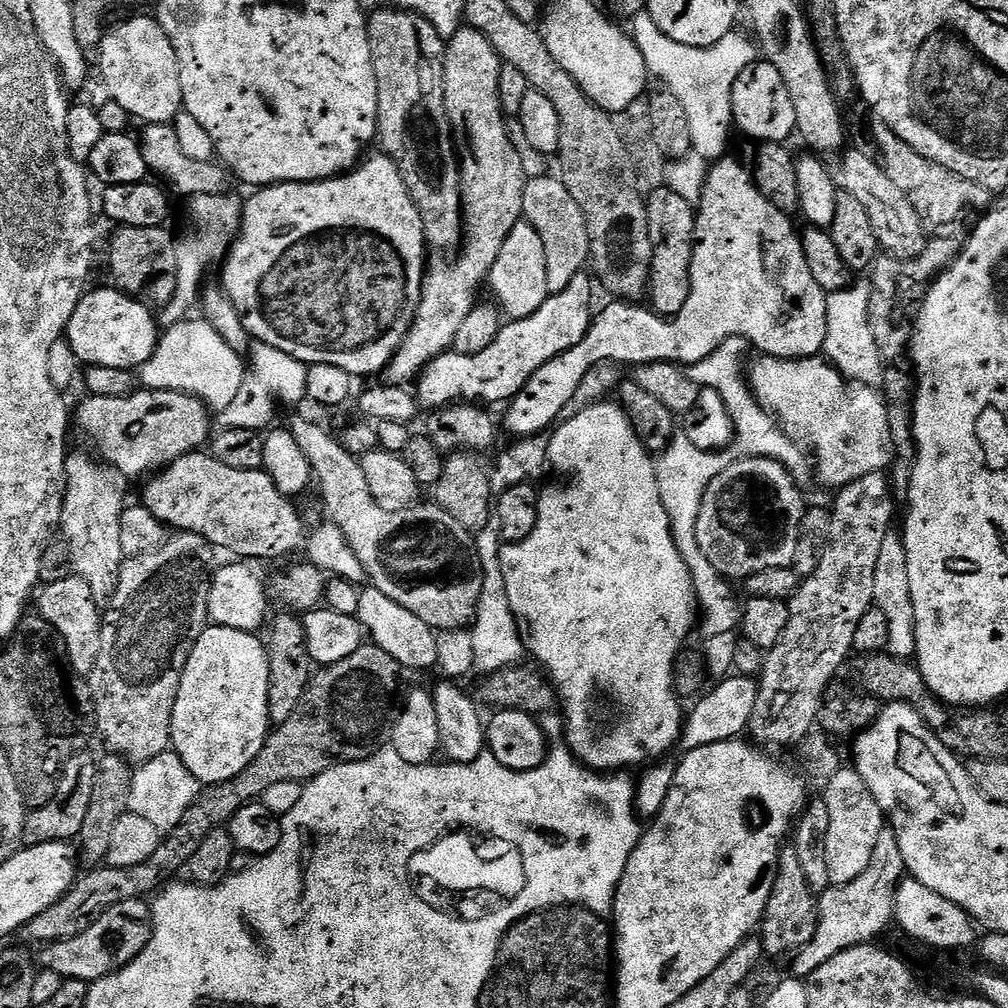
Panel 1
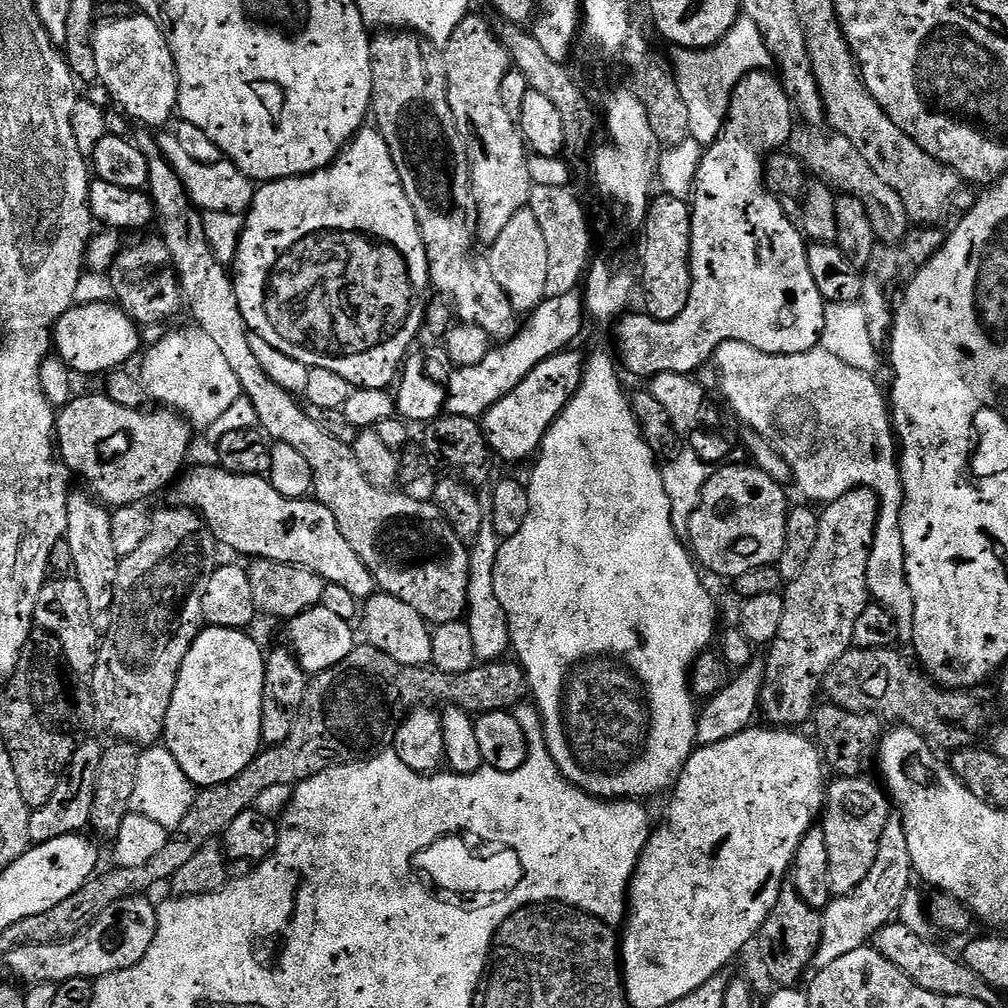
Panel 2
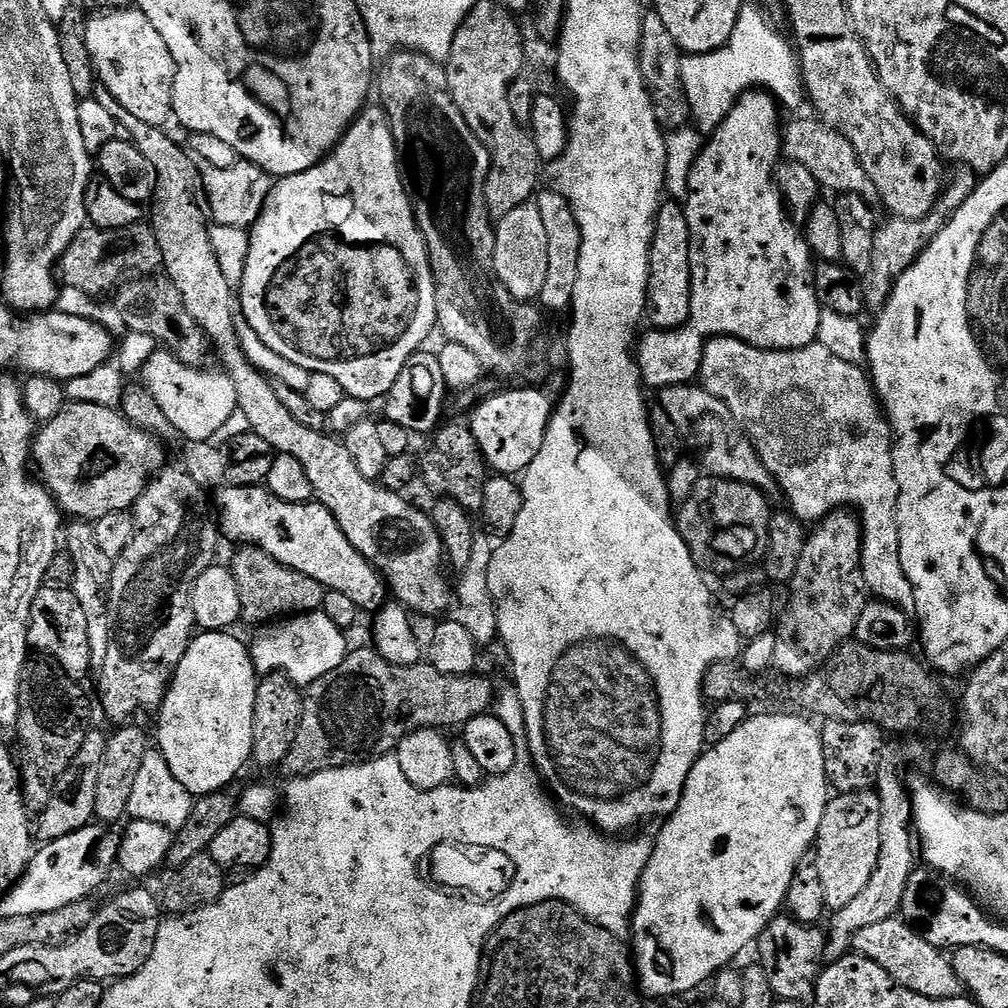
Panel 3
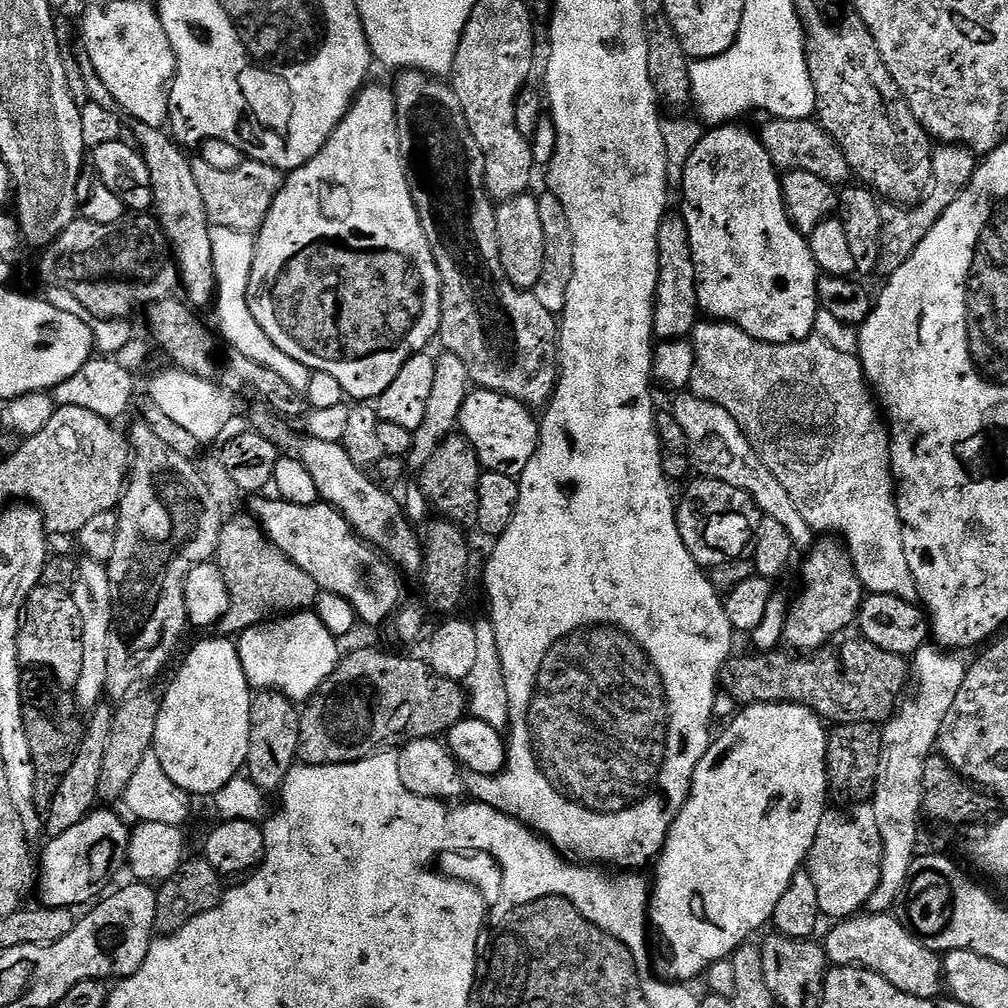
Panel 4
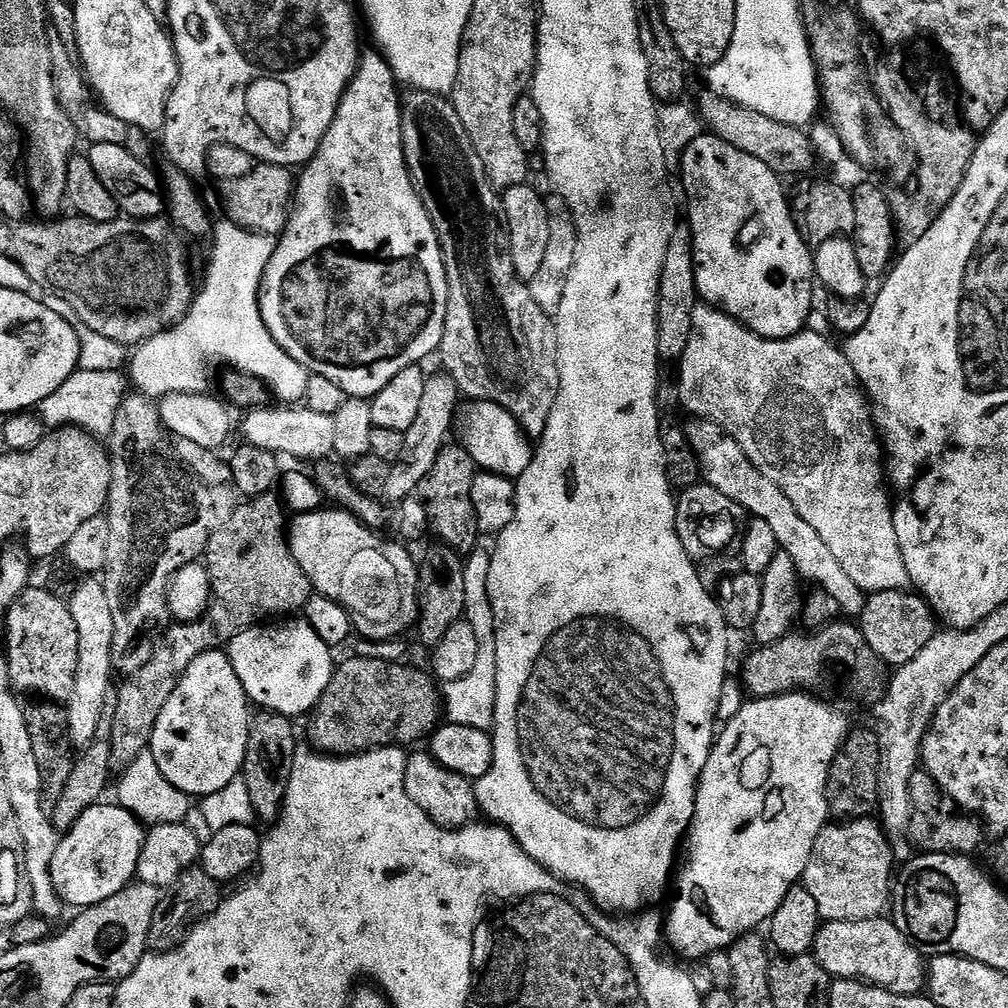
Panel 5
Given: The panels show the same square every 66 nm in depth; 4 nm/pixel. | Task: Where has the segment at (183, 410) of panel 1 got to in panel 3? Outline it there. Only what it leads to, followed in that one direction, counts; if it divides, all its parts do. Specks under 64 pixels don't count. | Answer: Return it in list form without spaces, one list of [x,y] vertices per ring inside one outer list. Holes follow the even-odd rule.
[[[68,402],[59,414],[47,421],[37,433],[33,445],[34,468],[65,517],[72,516],[68,518],[75,518],[80,522],[95,522],[111,512],[135,509],[149,480],[165,467],[162,445],[164,444],[152,432],[129,421],[123,412],[115,407]]]

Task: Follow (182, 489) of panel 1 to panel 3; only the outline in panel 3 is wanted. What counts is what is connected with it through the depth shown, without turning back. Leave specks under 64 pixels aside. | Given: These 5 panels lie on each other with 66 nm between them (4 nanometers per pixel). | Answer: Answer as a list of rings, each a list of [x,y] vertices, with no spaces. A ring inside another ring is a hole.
[[[251,484],[224,486],[215,495],[218,523],[227,539],[229,536],[232,540],[241,540],[241,545],[261,548],[270,558],[282,562],[282,566],[290,566],[314,578],[314,582],[327,591],[346,594],[357,609],[376,610],[385,603],[384,577],[351,545],[350,538],[342,534],[334,514],[330,514],[325,504],[286,502],[267,487]]]

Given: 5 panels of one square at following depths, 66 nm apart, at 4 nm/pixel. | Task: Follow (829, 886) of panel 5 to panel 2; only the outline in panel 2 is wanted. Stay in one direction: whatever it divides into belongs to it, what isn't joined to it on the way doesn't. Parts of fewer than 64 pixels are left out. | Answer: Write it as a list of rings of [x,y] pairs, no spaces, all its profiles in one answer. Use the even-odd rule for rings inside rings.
[[[841,776],[833,779],[826,788],[826,807],[822,813],[822,827],[826,834],[826,854],[830,854],[830,890],[833,897],[850,894],[870,874],[882,830],[890,818],[890,800],[879,783],[871,784],[868,778]]]

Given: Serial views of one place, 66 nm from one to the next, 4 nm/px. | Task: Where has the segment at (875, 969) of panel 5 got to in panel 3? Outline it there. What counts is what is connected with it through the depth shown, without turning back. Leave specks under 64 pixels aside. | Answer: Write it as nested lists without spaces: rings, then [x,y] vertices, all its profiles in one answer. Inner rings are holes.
[[[893,918],[877,922],[875,926],[866,926],[866,930],[858,930],[852,939],[852,948],[855,955],[866,956],[878,962],[895,980],[916,994],[935,1000],[965,995],[964,982],[956,973],[949,953],[926,942],[926,938],[919,936],[916,929],[903,919]]]

